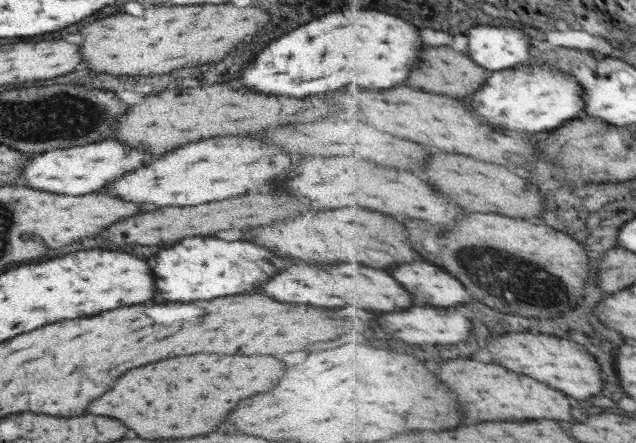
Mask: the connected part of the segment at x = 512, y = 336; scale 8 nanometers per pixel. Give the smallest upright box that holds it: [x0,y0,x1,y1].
[488,333,602,399]

